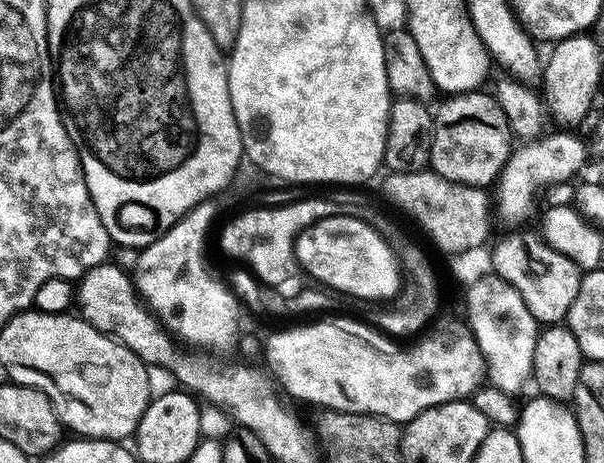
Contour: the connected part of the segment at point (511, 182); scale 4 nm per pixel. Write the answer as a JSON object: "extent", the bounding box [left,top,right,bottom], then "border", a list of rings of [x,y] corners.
{"extent":[493,130,587,226],"border":[[[555,130],[552,136],[540,135],[538,138],[528,139],[512,151],[511,157],[499,175],[497,187],[493,192],[493,204],[499,207],[499,216],[511,226],[519,226],[523,219],[535,208],[535,195],[557,183],[570,181],[582,164],[587,160],[586,143],[578,135],[570,136],[570,131]]]}

